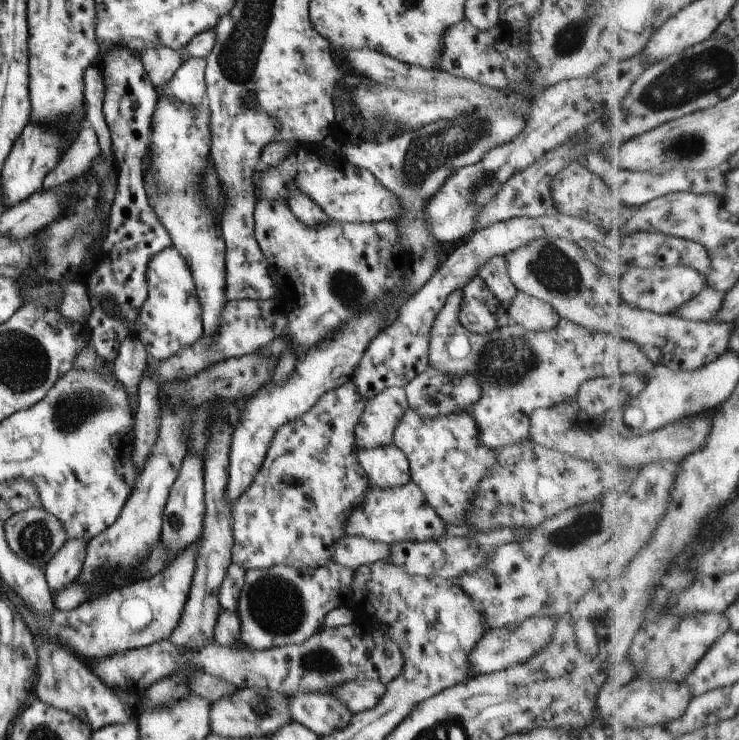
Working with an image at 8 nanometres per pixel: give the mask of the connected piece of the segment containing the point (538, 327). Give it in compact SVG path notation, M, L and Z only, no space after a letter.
M523 291L516 292L506 313L510 322L515 322L531 332L551 330L560 319L551 305Z

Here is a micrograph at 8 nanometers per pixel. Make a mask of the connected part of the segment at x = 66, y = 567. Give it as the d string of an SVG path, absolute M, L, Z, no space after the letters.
M66 539L44 566L44 579L51 595L75 582L84 563L86 544L80 539Z

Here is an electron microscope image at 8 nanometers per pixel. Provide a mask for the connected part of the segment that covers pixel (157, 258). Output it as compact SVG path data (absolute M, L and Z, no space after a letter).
M173 247L160 250L149 259L145 280L146 297L129 336L137 338L149 357L160 361L193 345L203 334L200 304L189 267Z

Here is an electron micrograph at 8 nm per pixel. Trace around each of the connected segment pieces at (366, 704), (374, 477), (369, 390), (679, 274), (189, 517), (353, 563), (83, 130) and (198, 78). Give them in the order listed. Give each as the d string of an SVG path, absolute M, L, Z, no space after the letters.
M349 681L329 693L354 714L373 708L384 693L384 686L379 681Z
M393 444L374 449L359 449L356 446L356 458L368 482L378 489L400 487L410 481L407 459Z
M559 212L553 216L537 217L536 219L529 217L515 217L503 222L496 222L482 229L475 229L470 233L466 239L458 243L457 247L447 255L444 255L438 264L437 268L433 271L433 274L427 279L427 282L420 286L410 298L406 300L406 303L399 308L397 316L381 332L377 333L366 346L363 351L359 362L351 373L350 380L353 386L356 388L357 394L362 398L363 402L373 398L378 392L389 387L401 387L404 386L412 379L416 374L423 372L428 367L428 342L430 330L436 317L436 314L441 310L444 305L447 295L457 289L461 289L462 286L471 280L476 275L477 269L489 258L494 256L504 256L506 253L527 244L530 240L536 238L560 238L567 239L576 244L583 244L589 249L593 250L607 250L605 248L605 240L607 240L607 232L603 232L602 229L597 228L594 224L584 221L582 218L572 217L564 215Z
M627 265L627 270L625 270L625 274L621 277L624 299L631 306L655 311L662 315L675 313L686 302L695 298L702 290L709 286L707 276L687 265L648 269Z
M187 454L182 458L181 470L170 486L163 513L163 526L160 528L160 544L173 555L177 550L182 551L186 546L195 543L201 534L204 517L204 482L201 456Z
M345 536L334 544L332 560L352 571L390 556L390 546L362 536Z
M80 126L75 140L69 146L69 150L63 154L61 162L45 175L41 182L41 191L53 190L83 174L87 174L90 165L98 156L100 150L91 126Z
M206 57L184 58L170 81L163 86L163 97L175 97L188 105L205 103L205 65Z

